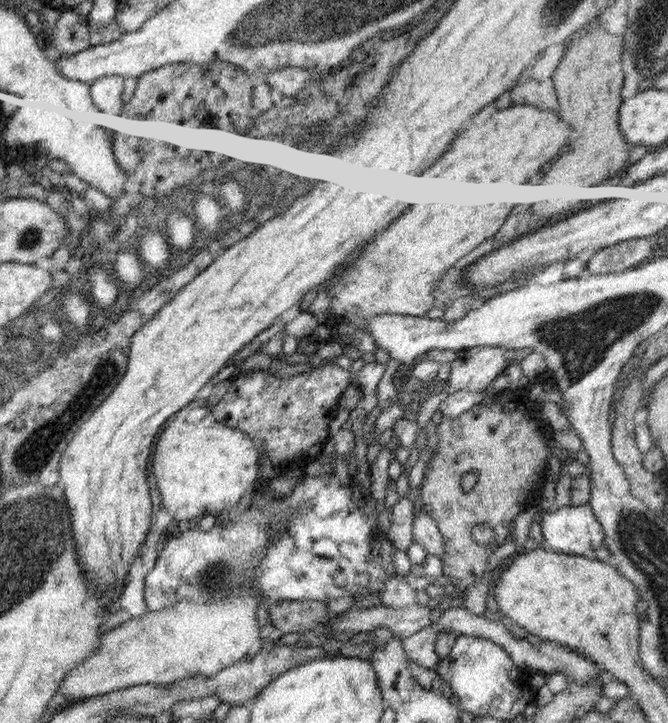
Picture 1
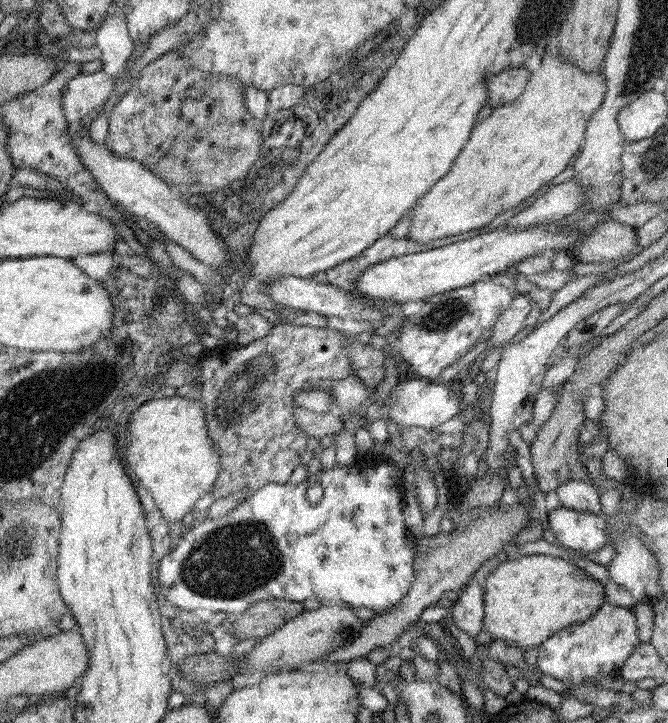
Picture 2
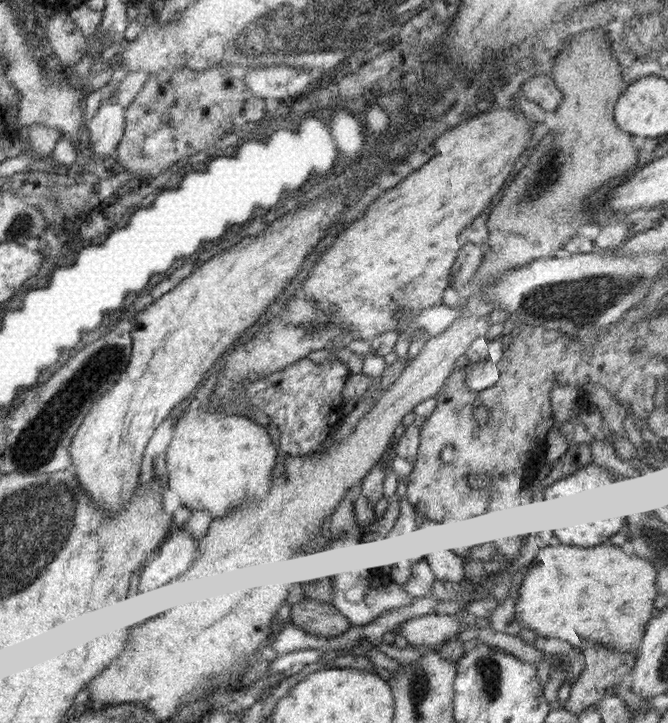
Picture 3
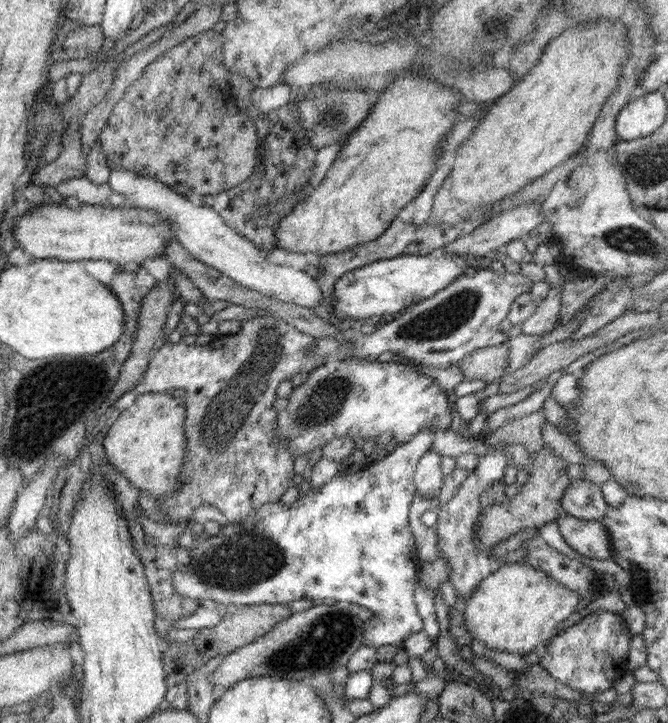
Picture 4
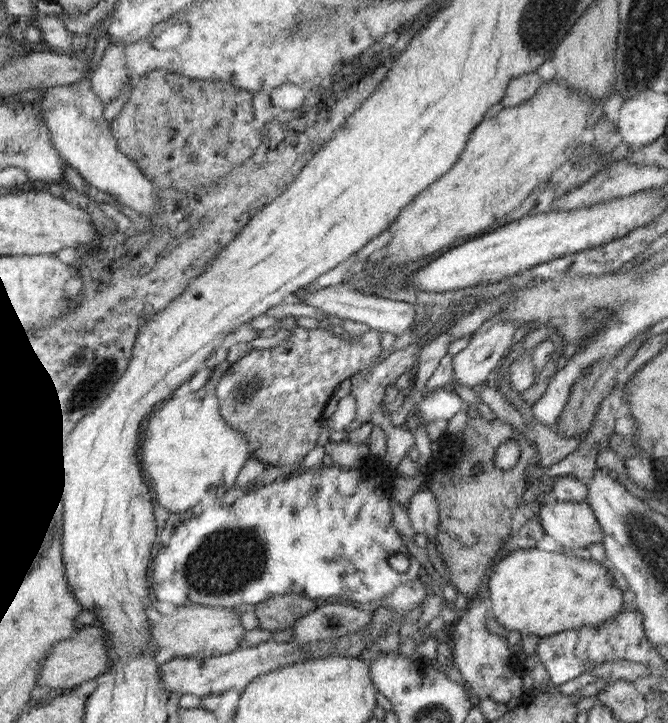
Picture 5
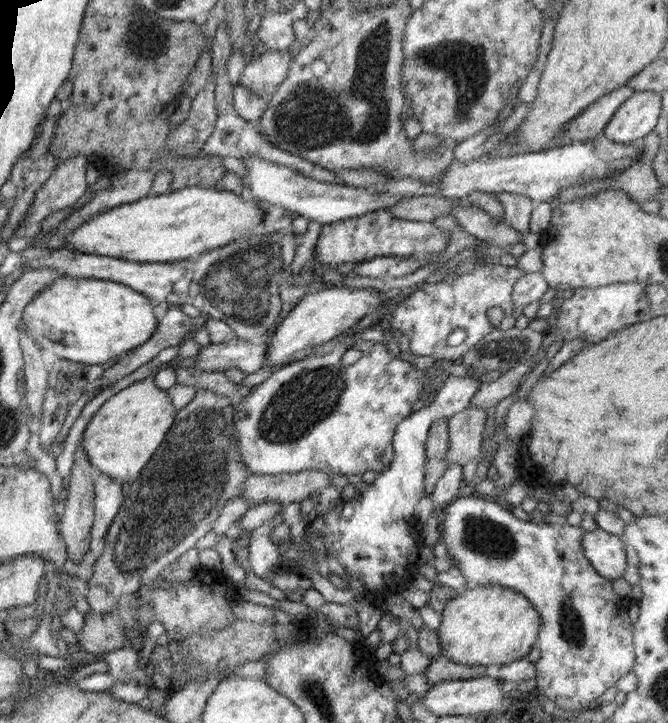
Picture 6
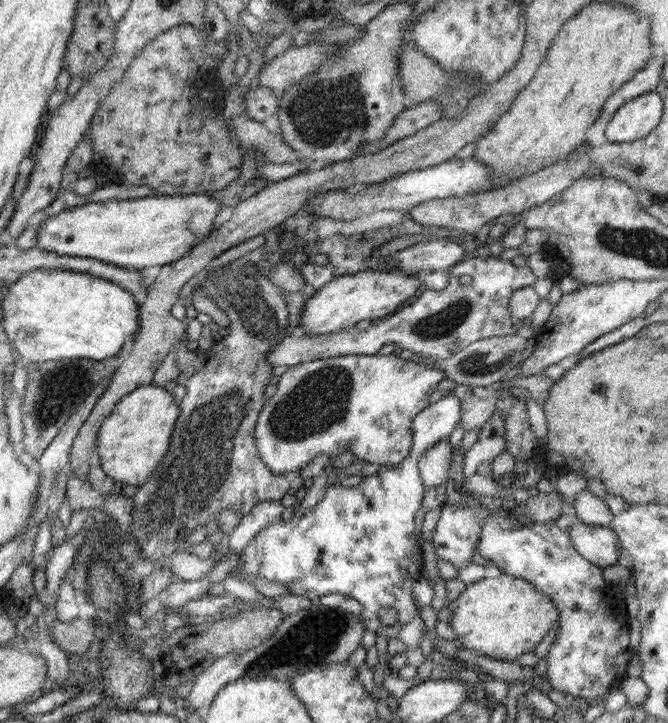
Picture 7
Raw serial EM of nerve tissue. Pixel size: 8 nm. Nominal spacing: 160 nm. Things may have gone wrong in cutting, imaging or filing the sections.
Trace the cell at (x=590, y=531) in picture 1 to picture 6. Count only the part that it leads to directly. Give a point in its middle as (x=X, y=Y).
(x=607, y=554)

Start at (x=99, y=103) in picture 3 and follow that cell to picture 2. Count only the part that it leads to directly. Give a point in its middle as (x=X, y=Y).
(x=116, y=48)

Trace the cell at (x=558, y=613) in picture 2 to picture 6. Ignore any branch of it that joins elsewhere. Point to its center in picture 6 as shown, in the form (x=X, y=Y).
(x=484, y=625)

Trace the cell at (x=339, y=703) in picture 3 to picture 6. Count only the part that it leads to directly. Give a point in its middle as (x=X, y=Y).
(x=244, y=715)

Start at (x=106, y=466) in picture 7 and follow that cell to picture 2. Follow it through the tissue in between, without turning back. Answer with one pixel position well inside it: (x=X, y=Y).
(x=169, y=450)

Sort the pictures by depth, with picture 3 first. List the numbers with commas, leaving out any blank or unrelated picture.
3, 1, 5, 2, 4, 7, 6

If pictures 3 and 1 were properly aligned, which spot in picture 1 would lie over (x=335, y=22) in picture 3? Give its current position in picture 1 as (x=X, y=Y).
(x=337, y=10)

